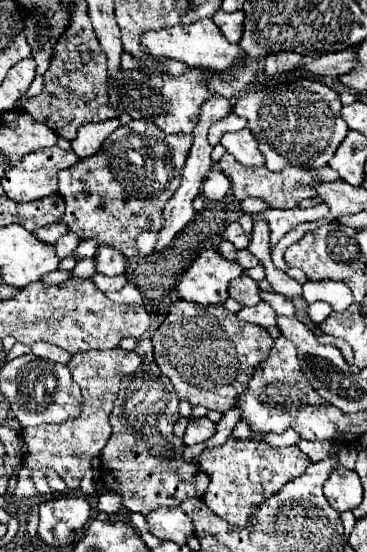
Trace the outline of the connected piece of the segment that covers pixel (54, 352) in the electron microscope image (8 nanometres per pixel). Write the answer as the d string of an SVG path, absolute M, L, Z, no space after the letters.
M34 343L32 345L32 353L36 357L42 357L42 359L48 359L48 361L54 361L54 363L68 363L70 361L70 353L60 349L60 347L54 347L54 345L48 345L48 343Z

